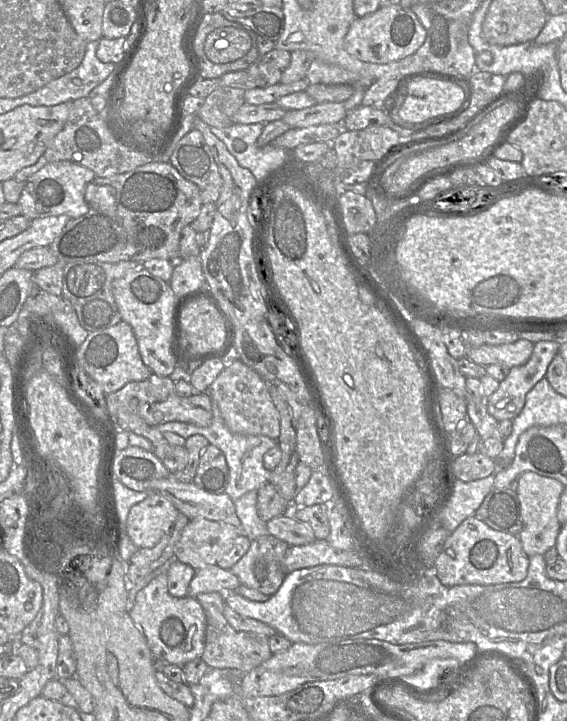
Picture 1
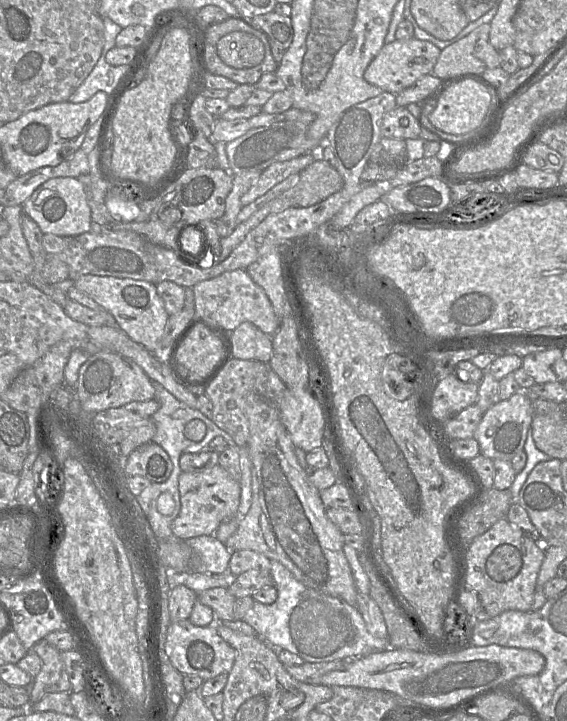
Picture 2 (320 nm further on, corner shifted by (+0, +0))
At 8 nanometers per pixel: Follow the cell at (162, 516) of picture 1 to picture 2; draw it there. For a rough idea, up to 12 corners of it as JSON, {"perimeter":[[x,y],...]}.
{"perimeter":[[220,465],[178,478],[181,540],[236,516],[240,483]]}

